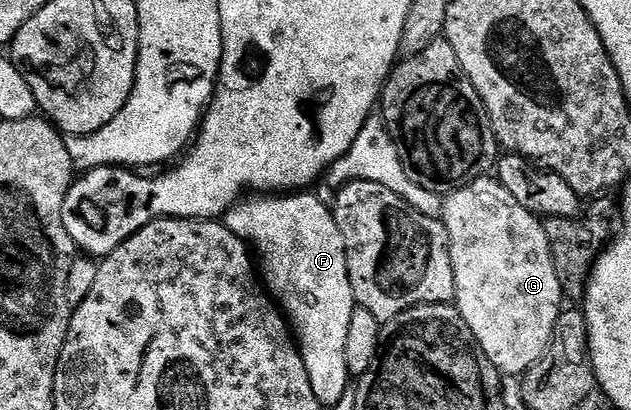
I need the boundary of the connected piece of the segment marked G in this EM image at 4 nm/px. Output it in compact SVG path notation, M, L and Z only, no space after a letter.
M481 178L475 184L467 184L466 187L458 188L456 191L449 192L443 197L442 223L448 230L448 253L452 259L454 282L456 283L454 306L462 314L466 326L470 326L478 346L486 354L486 358L490 358L492 365L505 377L523 377L529 368L533 368L544 357L546 350L551 346L552 335L562 311L560 303L565 303L566 300L564 288L561 286L558 278L558 270L552 257L552 251L549 248L546 230L541 217L536 216L530 210L526 210L526 206L522 206L522 202L518 202L518 198L514 198L514 194L510 194L510 190L506 190L500 185L499 180L495 178Z

